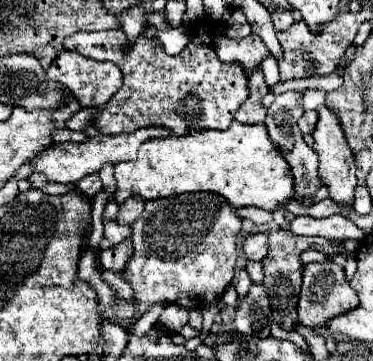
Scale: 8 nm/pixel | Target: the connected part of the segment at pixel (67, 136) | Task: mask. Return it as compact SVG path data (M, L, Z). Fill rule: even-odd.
M59 128L59 130L53 130L53 144L51 146L57 146L57 144L65 144L65 142L85 142L87 136L83 132L73 132L73 130L67 130L67 128Z

